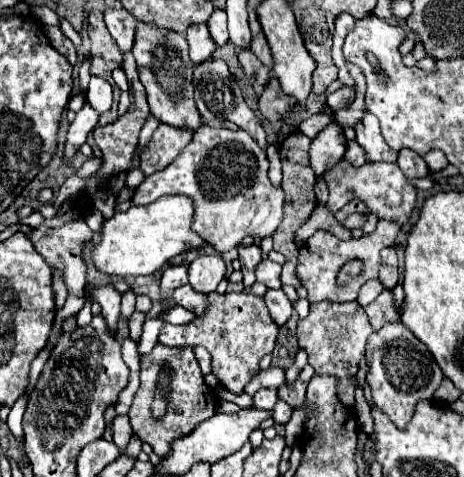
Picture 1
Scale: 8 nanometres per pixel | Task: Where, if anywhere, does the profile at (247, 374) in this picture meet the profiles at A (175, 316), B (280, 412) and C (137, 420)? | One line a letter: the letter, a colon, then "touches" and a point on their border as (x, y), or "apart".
A: touches (180, 324)
B: apart
C: touches (175, 346)

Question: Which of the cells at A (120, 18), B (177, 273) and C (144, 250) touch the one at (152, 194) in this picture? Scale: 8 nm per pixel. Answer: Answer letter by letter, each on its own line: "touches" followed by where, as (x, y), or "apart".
A: apart
B: apart
C: touches (192, 211)

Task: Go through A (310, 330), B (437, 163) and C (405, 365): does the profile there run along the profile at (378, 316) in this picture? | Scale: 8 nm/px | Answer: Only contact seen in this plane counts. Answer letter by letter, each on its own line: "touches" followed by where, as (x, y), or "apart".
A: touches (368, 319)
B: apart
C: touches (387, 323)

